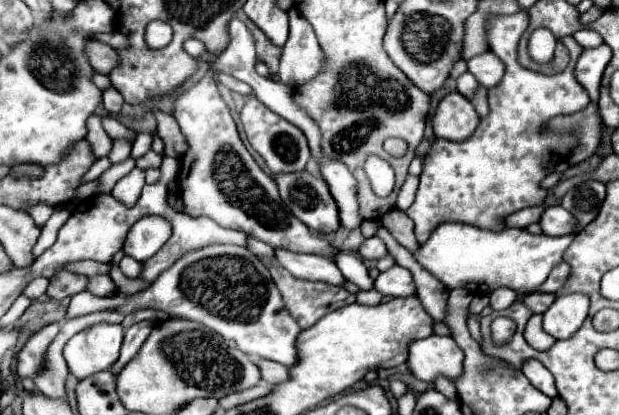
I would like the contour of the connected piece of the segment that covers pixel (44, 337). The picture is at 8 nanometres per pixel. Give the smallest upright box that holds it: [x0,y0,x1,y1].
[17,324,59,378]

